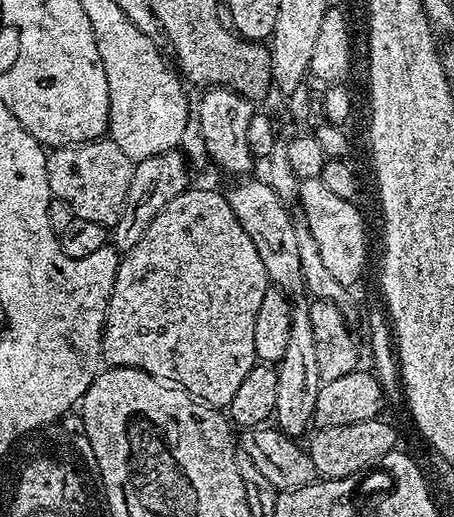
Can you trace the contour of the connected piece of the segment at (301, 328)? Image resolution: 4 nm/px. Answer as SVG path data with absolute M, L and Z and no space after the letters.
M307 299L295 301L292 309L290 339L286 341L286 354L282 354L278 365L278 402L274 424L280 431L293 438L300 438L304 431L307 433L313 427L318 394L324 384L324 379L318 374L318 354L314 347L314 329L310 326L308 306Z

